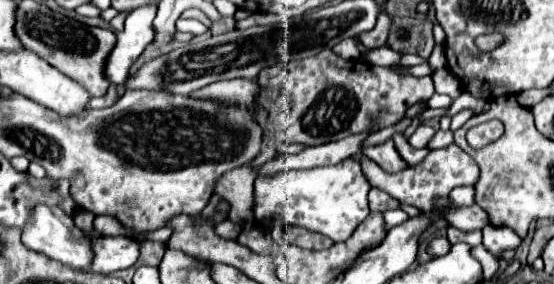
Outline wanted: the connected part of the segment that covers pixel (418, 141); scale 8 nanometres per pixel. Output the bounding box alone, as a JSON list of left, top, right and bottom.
[408,124,434,148]

